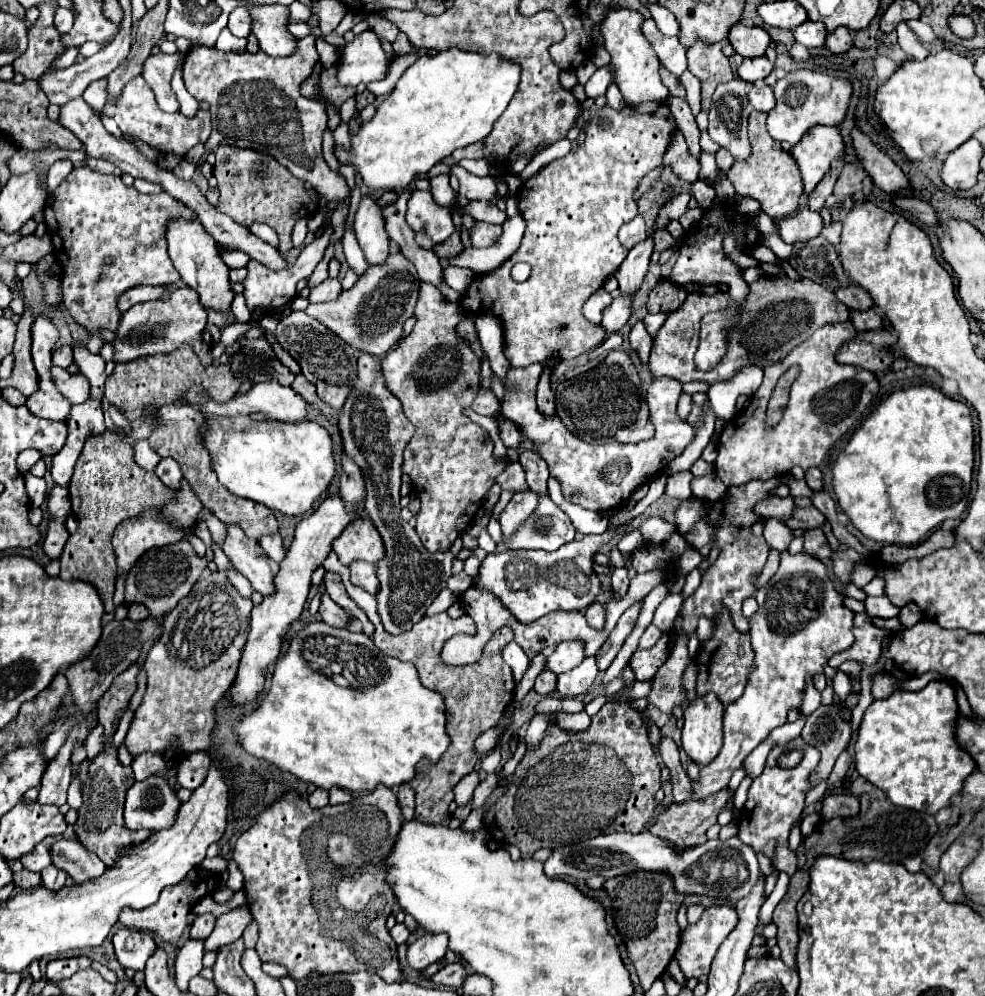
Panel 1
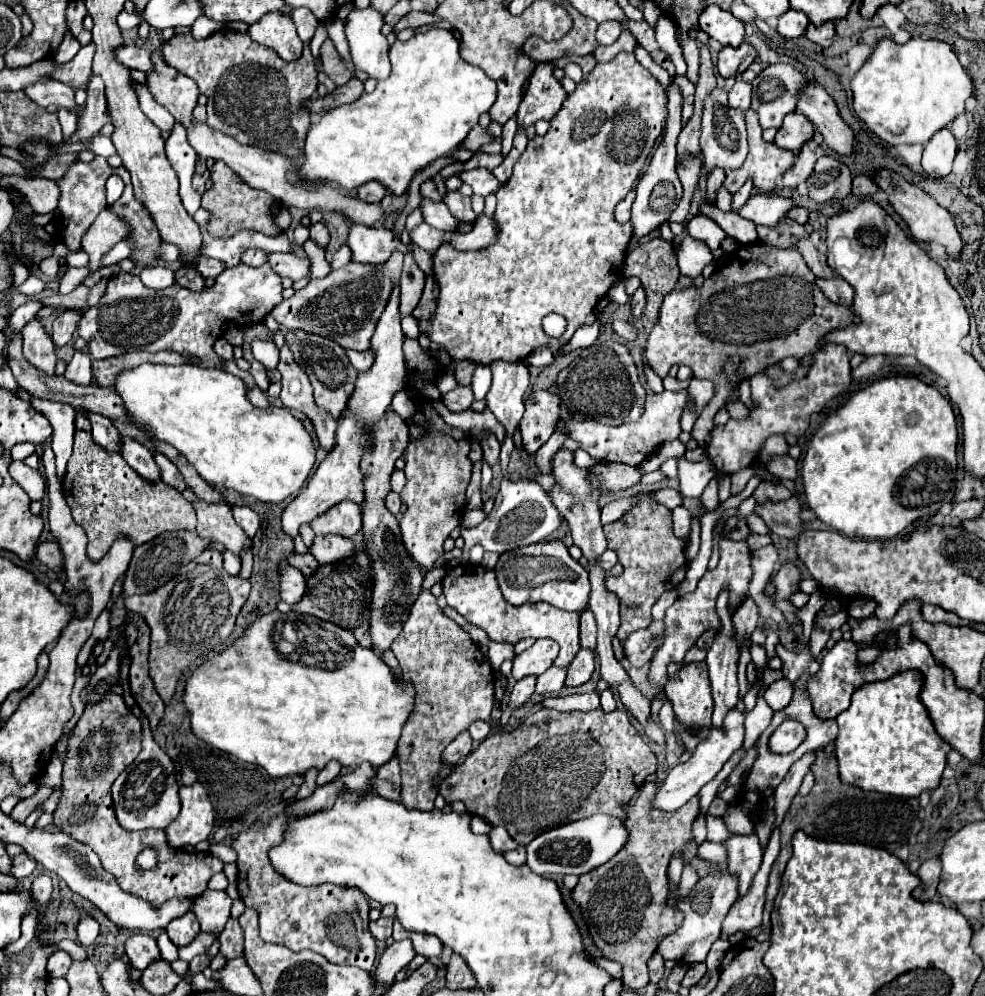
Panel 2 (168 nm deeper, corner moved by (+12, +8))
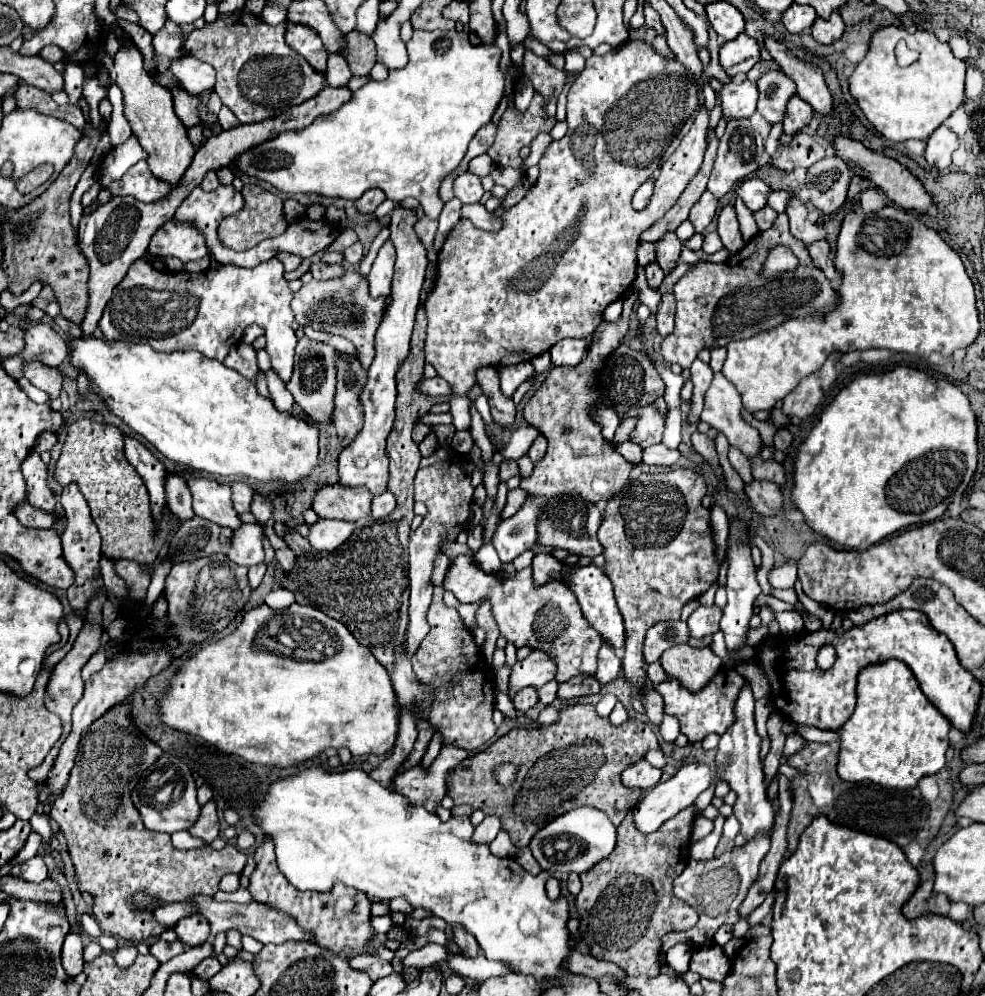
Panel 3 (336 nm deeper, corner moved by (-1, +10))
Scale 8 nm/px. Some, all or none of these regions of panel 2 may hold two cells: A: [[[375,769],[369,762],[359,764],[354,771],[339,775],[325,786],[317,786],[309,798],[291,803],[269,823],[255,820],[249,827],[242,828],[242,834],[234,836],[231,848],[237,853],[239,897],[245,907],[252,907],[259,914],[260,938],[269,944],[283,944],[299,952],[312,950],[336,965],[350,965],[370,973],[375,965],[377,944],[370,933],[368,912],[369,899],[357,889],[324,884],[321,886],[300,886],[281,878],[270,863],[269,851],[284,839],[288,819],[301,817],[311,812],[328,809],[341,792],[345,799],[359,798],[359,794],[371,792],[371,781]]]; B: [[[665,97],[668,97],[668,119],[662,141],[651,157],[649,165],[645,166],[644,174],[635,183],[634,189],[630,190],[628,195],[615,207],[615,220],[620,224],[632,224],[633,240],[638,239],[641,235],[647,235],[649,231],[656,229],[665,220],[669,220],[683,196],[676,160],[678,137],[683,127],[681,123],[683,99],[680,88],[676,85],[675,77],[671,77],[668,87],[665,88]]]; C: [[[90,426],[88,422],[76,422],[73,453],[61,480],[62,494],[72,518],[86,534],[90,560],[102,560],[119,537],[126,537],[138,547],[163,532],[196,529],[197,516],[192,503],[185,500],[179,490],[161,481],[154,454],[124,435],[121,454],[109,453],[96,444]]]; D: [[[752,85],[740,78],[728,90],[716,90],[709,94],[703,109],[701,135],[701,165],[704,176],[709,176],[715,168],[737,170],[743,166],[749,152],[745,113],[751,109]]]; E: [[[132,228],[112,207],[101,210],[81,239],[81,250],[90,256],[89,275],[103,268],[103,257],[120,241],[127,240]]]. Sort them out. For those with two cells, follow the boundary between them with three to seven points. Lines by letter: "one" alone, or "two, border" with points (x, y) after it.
A: one
B: two, border (634, 188), (636, 195), (630, 209), (629, 222)
C: two, border (121, 454), (121, 457), (145, 480), (152, 483), (160, 481)
D: two, border (727, 92), (727, 103), (732, 108), (739, 109), (744, 113)
E: one

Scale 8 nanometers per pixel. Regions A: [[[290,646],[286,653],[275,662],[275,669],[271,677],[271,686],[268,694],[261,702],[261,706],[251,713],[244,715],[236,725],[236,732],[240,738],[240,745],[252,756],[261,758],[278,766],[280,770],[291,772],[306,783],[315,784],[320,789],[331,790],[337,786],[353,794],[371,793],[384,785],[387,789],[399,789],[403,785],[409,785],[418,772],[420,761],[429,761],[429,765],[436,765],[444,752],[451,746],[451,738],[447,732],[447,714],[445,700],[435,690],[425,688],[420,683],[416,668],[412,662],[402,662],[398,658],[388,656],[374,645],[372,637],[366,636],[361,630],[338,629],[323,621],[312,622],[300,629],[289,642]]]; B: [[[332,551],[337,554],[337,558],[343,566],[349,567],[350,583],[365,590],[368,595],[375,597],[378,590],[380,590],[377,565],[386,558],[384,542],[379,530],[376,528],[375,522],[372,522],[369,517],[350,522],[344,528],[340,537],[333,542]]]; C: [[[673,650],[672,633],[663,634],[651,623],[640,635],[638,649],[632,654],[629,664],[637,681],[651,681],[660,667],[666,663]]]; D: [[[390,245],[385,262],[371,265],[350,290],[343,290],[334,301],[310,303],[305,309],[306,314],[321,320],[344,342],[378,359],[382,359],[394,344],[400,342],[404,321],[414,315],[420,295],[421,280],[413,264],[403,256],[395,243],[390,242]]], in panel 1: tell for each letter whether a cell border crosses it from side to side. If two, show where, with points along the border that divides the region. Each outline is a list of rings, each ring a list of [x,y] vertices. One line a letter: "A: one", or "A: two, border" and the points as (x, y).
A: one
B: two, border (376, 566), (363, 560), (357, 560), (350, 567)
C: two, border (662, 633), (651, 647), (638, 649)
D: one

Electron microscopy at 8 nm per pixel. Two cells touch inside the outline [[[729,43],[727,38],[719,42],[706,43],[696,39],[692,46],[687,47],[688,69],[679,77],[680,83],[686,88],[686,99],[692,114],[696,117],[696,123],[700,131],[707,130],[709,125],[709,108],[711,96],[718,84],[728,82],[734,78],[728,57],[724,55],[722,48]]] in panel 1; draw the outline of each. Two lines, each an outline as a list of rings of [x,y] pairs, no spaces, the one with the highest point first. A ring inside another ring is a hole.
[[[727,38],[713,43],[696,39],[692,46],[687,47],[687,70],[692,71],[701,82],[701,109],[695,116],[700,131],[707,130],[709,125],[709,108],[714,89],[718,84],[734,78],[729,59],[722,52],[728,43]]]
[[[686,70],[679,77],[680,83],[686,88],[686,99],[692,114],[697,116],[701,109],[701,82],[692,74],[692,71]]]

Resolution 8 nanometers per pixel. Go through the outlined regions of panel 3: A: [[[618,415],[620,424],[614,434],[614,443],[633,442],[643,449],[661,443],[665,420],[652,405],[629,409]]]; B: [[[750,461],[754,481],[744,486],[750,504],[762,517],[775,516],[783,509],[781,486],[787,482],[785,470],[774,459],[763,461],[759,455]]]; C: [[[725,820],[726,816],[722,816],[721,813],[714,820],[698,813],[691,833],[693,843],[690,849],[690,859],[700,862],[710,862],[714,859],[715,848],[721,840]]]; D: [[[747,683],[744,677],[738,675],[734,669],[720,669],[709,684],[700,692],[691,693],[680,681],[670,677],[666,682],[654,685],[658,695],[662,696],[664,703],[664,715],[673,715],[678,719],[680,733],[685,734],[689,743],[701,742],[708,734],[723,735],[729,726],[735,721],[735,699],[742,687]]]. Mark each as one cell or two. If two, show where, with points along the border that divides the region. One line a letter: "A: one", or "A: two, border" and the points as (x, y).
A: two, border (620, 421), (630, 417), (637, 419), (631, 432), (632, 441)
B: two, border (754, 480), (772, 481), (780, 487)
C: two, border (714, 820), (712, 830), (693, 842)
D: one

